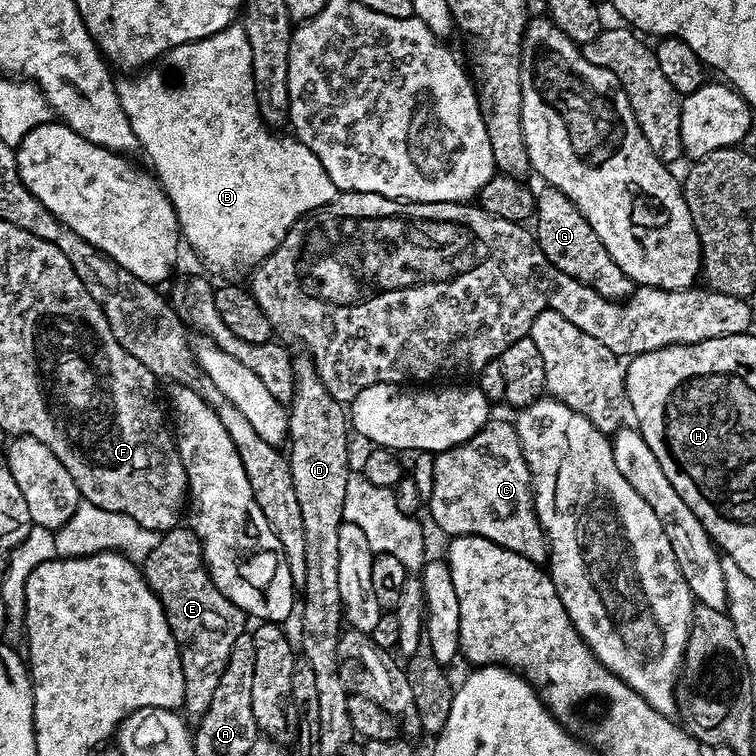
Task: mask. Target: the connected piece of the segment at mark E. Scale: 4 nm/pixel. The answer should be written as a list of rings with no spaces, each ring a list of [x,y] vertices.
[[[177,526],[163,533],[158,546],[154,546],[154,550],[150,550],[150,554],[142,561],[142,571],[150,590],[154,590],[162,602],[168,625],[180,651],[184,675],[184,708],[189,717],[199,718],[210,706],[214,690],[218,690],[218,678],[222,678],[226,670],[234,642],[245,635],[245,614],[214,586],[208,567],[204,565],[200,540],[191,527]]]

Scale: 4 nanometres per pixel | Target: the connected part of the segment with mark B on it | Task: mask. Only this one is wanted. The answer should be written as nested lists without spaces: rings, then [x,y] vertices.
[[[233,22],[225,26],[224,31],[216,32],[209,39],[206,40],[195,40],[189,44],[183,44],[181,48],[172,49],[170,55],[167,57],[166,63],[168,63],[168,69],[165,72],[148,72],[152,70],[144,70],[139,73],[140,80],[128,80],[119,89],[120,93],[120,103],[124,105],[124,109],[132,117],[132,125],[134,126],[134,134],[140,138],[140,148],[143,151],[148,151],[148,160],[153,164],[151,167],[154,169],[154,175],[161,184],[164,185],[164,192],[170,199],[172,199],[172,205],[176,211],[176,217],[180,223],[180,235],[182,237],[183,243],[188,244],[190,247],[196,251],[196,256],[200,260],[205,260],[212,268],[217,268],[220,272],[228,272],[231,268],[245,268],[245,270],[251,269],[253,266],[260,263],[261,260],[265,260],[267,256],[270,255],[275,248],[282,242],[282,238],[286,238],[286,234],[290,229],[292,229],[298,221],[307,216],[309,212],[315,212],[316,209],[326,206],[333,200],[333,198],[338,194],[338,189],[334,186],[334,182],[330,182],[330,174],[326,174],[326,170],[322,170],[322,162],[319,158],[311,152],[306,145],[300,143],[299,140],[293,138],[291,135],[280,136],[284,134],[277,134],[273,129],[269,128],[268,125],[262,122],[260,117],[260,111],[258,110],[258,102],[256,101],[256,95],[254,94],[254,74],[252,73],[252,67],[250,66],[250,42],[244,39],[244,25],[240,22]]]

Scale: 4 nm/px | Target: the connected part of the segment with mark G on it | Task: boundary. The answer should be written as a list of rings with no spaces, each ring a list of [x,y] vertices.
[[[544,186],[541,189],[535,193],[534,235],[542,254],[546,254],[548,261],[562,274],[570,274],[570,278],[590,286],[590,290],[602,298],[617,302],[628,299],[634,291],[632,280],[620,269],[618,262],[610,258],[606,246],[602,246],[598,234],[594,234],[578,206],[557,188]]]

